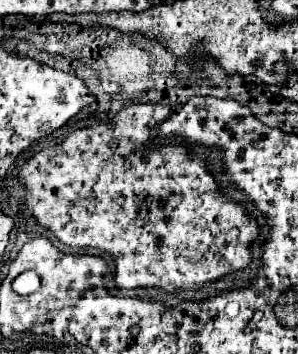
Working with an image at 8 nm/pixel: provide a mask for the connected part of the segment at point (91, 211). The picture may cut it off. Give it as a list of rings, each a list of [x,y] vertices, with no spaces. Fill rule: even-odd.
[[[135,103],[135,105],[129,105],[129,107],[123,107],[121,111],[117,111],[117,115],[109,121],[109,123],[94,123],[84,127],[84,113],[92,113],[92,108],[85,108],[76,116],[71,118],[67,125],[69,126],[68,135],[72,132],[73,135],[66,136],[67,139],[60,143],[57,143],[55,147],[49,147],[49,149],[41,149],[37,151],[23,167],[21,167],[21,173],[19,173],[19,181],[23,183],[25,187],[25,205],[29,209],[29,213],[37,219],[37,223],[45,229],[49,229],[61,243],[69,245],[69,247],[95,247],[95,249],[101,249],[105,253],[109,253],[115,261],[115,287],[117,289],[135,289],[135,287],[147,287],[147,289],[153,289],[153,287],[159,287],[167,293],[173,293],[175,289],[199,289],[207,283],[213,283],[213,281],[219,281],[219,279],[225,279],[227,275],[235,273],[235,271],[243,271],[247,269],[247,265],[253,261],[251,257],[251,243],[259,237],[261,233],[261,227],[259,223],[255,221],[255,217],[239,203],[235,203],[233,199],[225,197],[219,193],[219,181],[213,179],[207,163],[203,157],[193,157],[189,155],[189,149],[185,145],[161,145],[161,147],[151,147],[149,145],[153,143],[153,133],[155,129],[159,127],[159,123],[163,123],[163,120],[169,117],[171,113],[171,107],[169,105],[149,105],[149,103]],[[149,195],[153,199],[153,205],[149,205],[149,215],[147,219],[137,225],[135,219],[140,213],[140,203]]]

